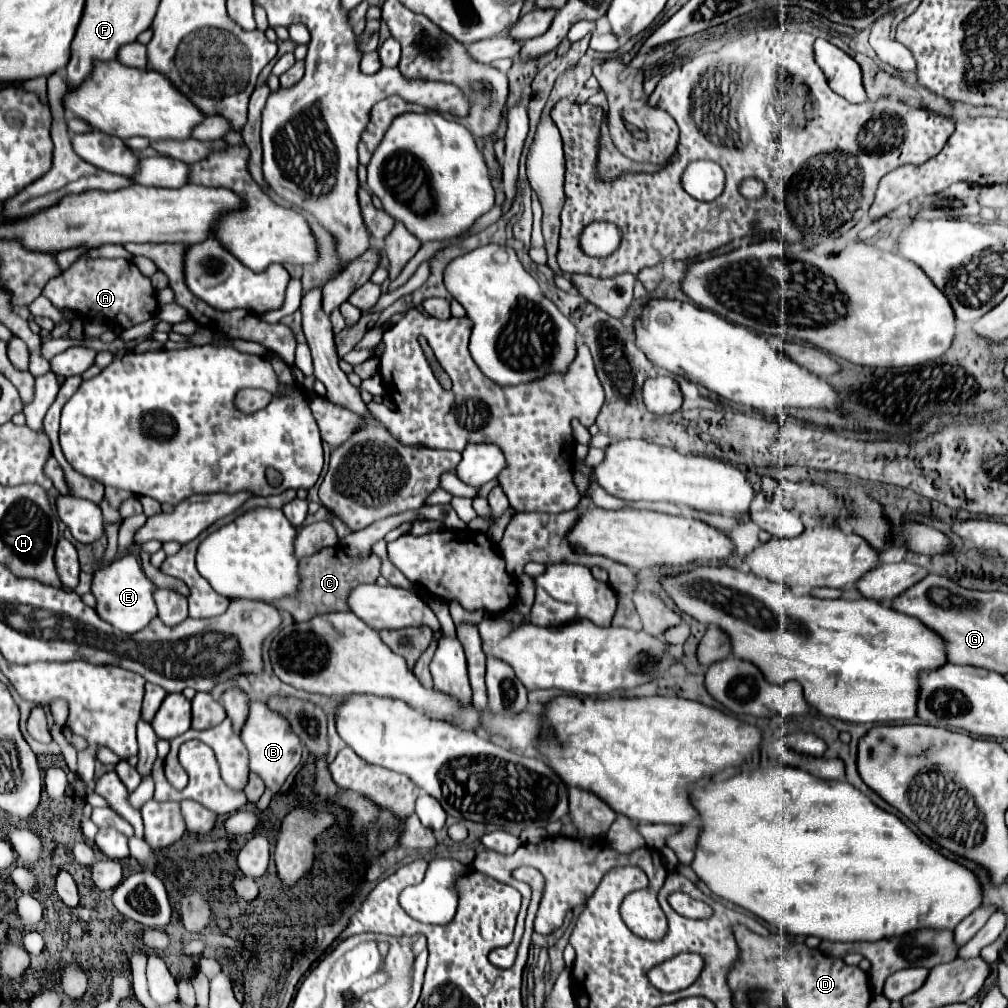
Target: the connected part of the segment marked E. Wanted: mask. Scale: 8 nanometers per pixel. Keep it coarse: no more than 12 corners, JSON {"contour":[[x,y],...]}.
{"contour":[[134,555],[94,573],[96,613],[132,635],[158,587]]}

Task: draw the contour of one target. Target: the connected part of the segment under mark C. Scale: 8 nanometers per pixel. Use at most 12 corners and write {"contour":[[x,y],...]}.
{"contour":[[324,547],[300,561],[296,599],[274,603],[300,623],[348,611],[350,591],[376,583],[380,557]]}

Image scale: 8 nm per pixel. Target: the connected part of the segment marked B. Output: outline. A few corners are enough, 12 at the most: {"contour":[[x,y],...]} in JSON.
{"contour":[[250,701],[240,737],[250,771],[280,791],[300,739],[280,713]]}

